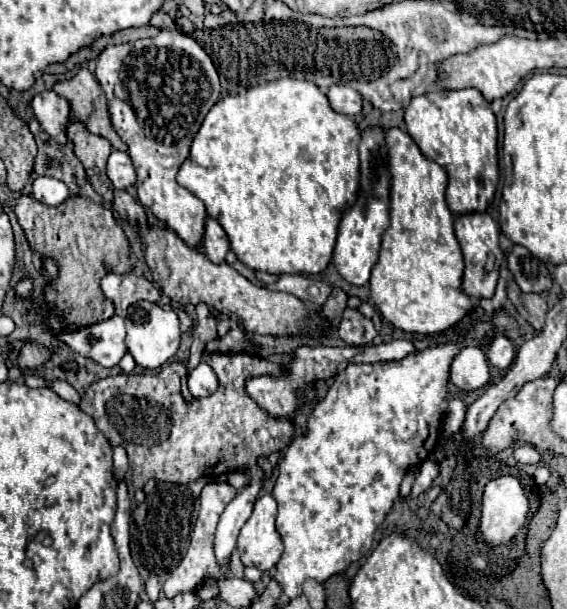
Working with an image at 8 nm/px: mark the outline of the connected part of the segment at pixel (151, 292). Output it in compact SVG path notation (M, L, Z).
M107 273L101 281L101 289L105 297L113 301L117 313L123 313L129 305L141 299L153 303L161 299L159 289L151 281L147 281L145 277L137 277L135 273L125 273L125 275Z

